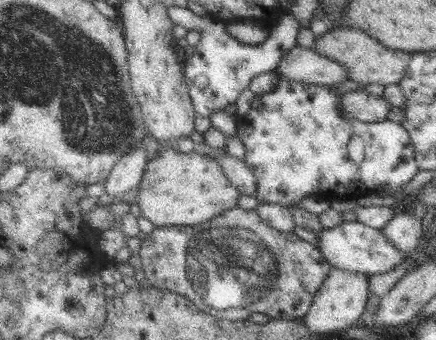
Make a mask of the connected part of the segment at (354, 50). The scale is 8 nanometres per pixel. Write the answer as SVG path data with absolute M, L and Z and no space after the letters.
M350 27L328 29L321 35L314 37L311 48L320 56L333 60L348 74L348 80L366 84L380 84L381 86L396 84L401 80L407 69L410 53L400 50L391 50L379 44L366 32Z

